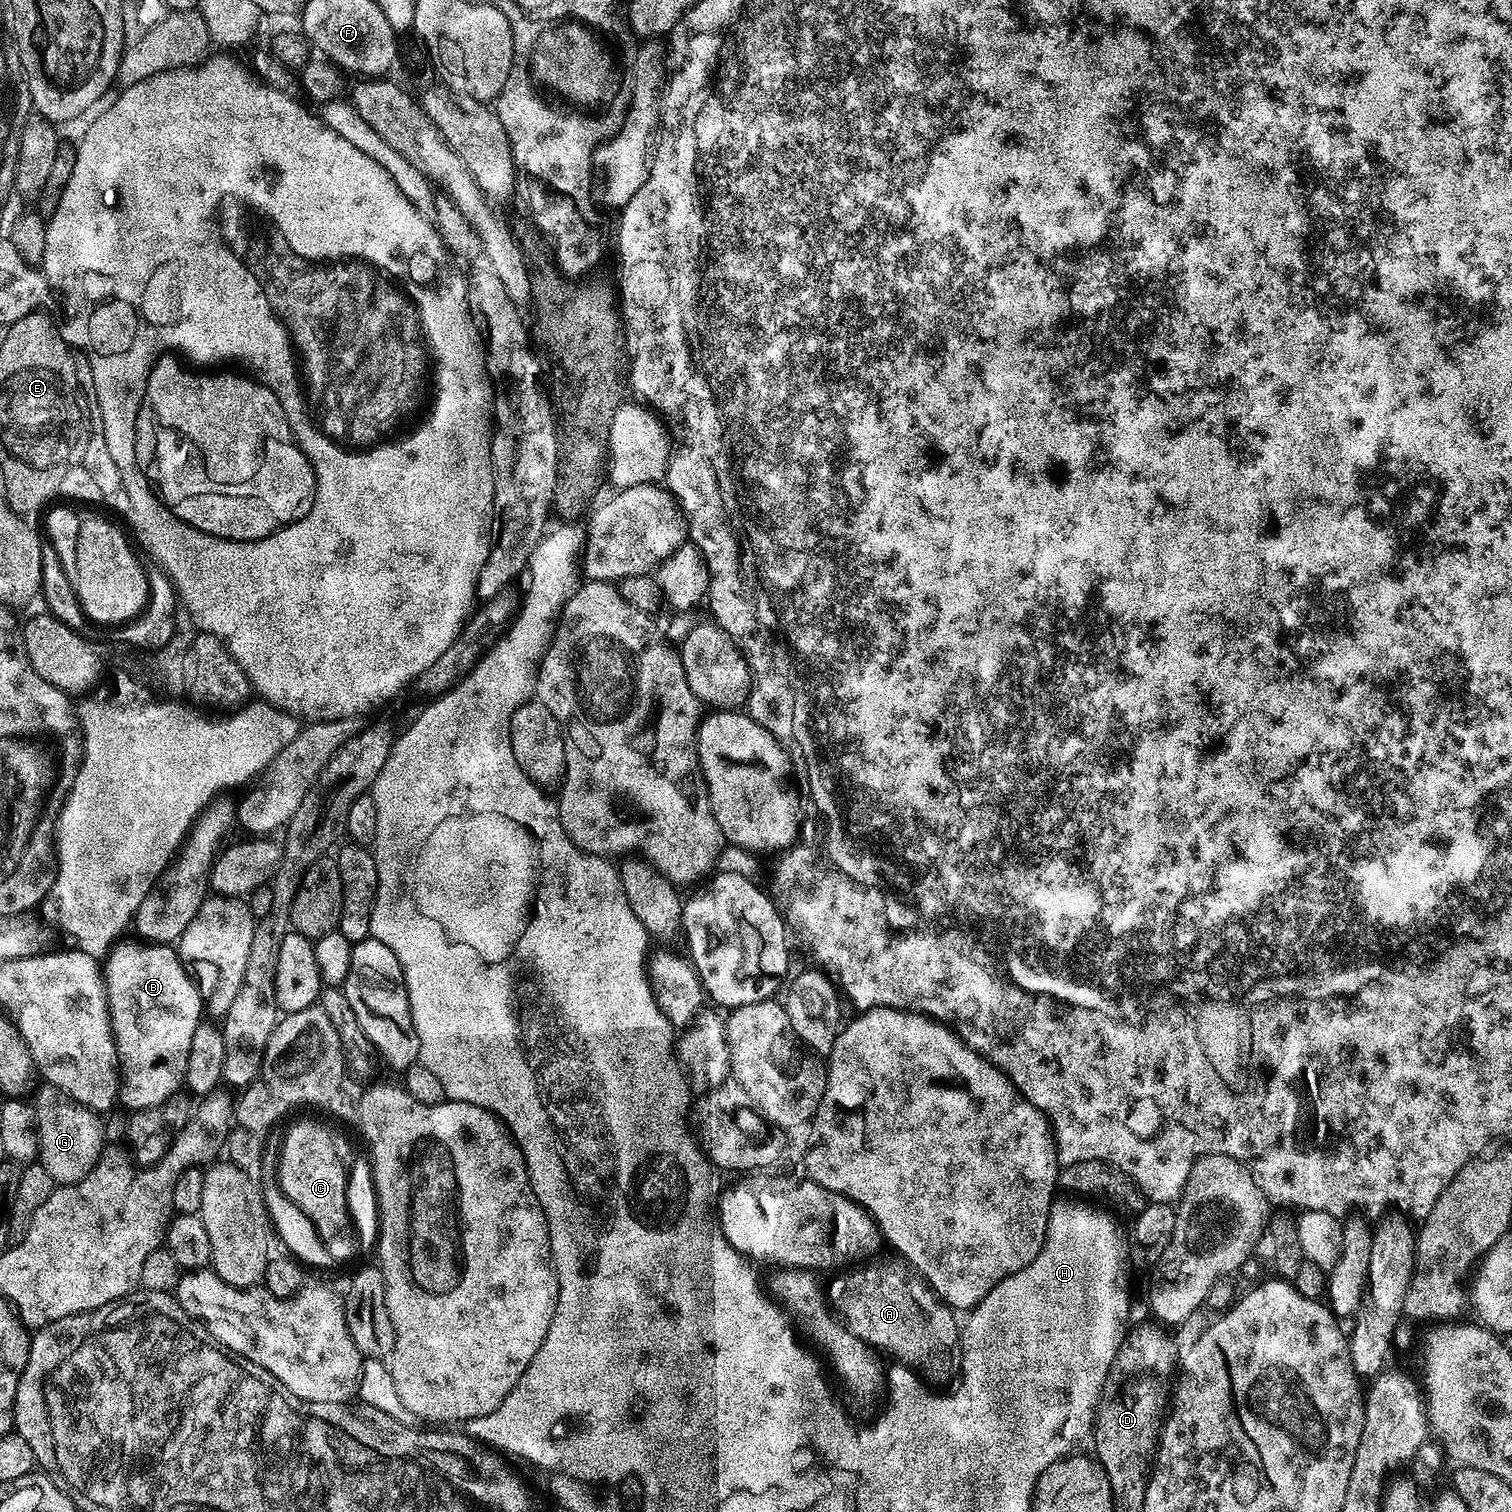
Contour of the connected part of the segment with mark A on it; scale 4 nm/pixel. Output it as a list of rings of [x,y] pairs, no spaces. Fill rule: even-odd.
[[[856,1268],[845,1276],[834,1277],[832,1285],[827,1285],[826,1296],[835,1315],[850,1334],[881,1353],[889,1352],[896,1359],[893,1361],[922,1374],[925,1381],[933,1385],[940,1384],[951,1376],[953,1379],[960,1371],[961,1325],[958,1320],[956,1324],[957,1313],[938,1299],[936,1293],[923,1280],[909,1276],[896,1268]]]

